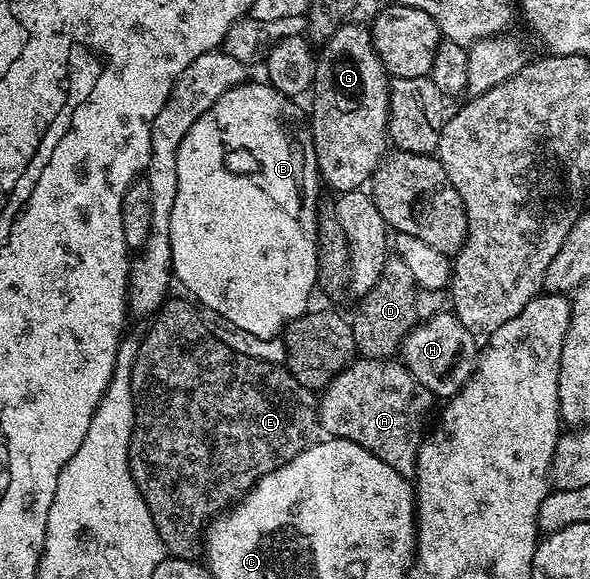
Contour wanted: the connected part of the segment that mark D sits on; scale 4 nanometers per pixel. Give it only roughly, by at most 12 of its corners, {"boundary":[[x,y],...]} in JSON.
{"boundary":[[396,253],[351,319],[358,356],[389,361],[419,322]]}

